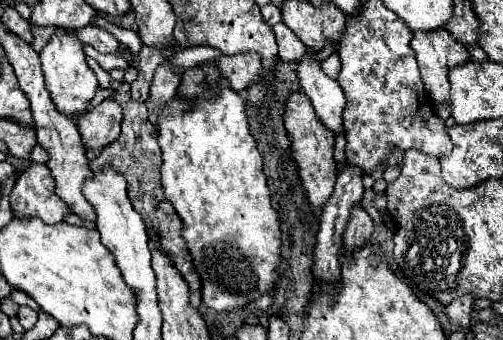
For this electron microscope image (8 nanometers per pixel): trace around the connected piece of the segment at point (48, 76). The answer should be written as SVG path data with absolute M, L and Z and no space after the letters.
M55 29L51 35L49 43L43 47L39 53L41 65L43 65L43 75L45 75L45 87L51 93L51 101L55 107L59 107L61 113L65 115L75 115L77 111L83 111L87 103L95 97L95 91L99 87L95 73L89 69L83 53L83 43L75 37L73 31L69 29Z

